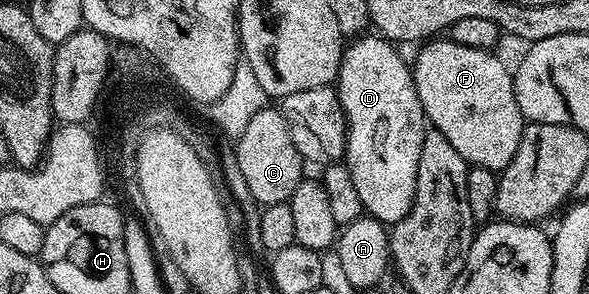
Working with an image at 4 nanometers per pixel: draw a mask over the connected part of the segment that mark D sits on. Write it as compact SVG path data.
M364 33L354 40L355 43L346 48L343 53L343 60L339 66L339 77L337 80L337 90L339 100L343 106L343 112L347 118L347 150L345 152L345 162L353 185L357 185L357 193L363 202L363 210L366 214L372 215L375 219L380 219L385 225L394 225L397 221L401 221L401 217L405 217L405 213L409 213L409 209L413 205L413 197L415 196L415 186L417 185L417 161L421 161L421 141L423 134L429 130L428 124L425 122L425 116L421 109L421 101L417 97L417 89L415 88L415 77L412 68L395 52L396 44L389 39L384 38L379 33Z

